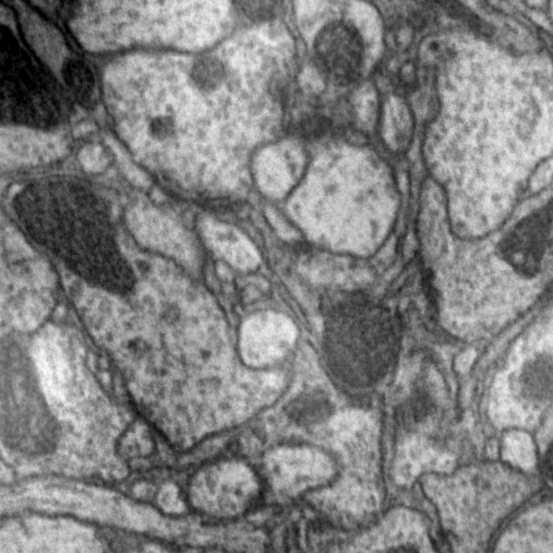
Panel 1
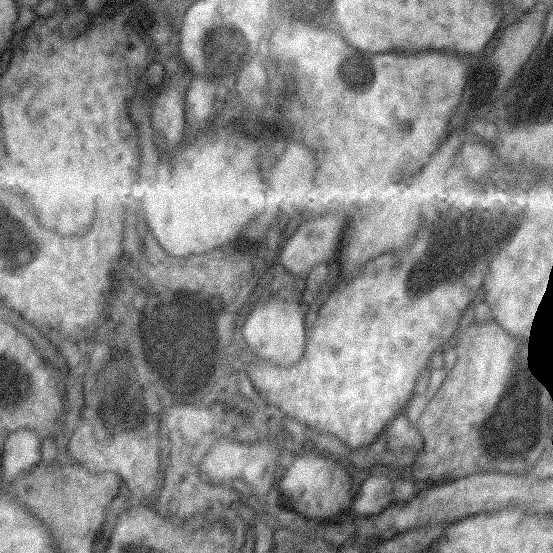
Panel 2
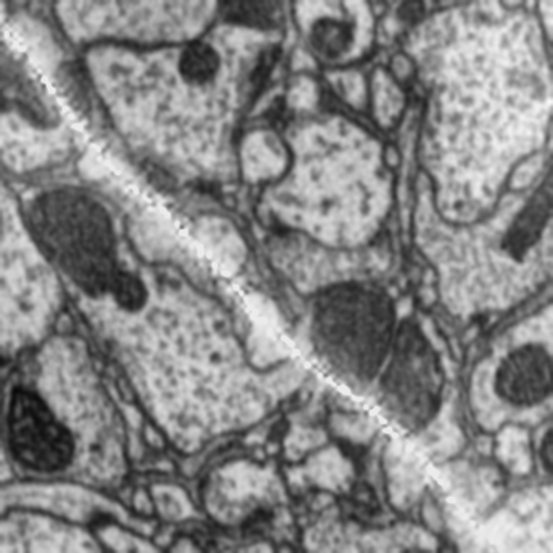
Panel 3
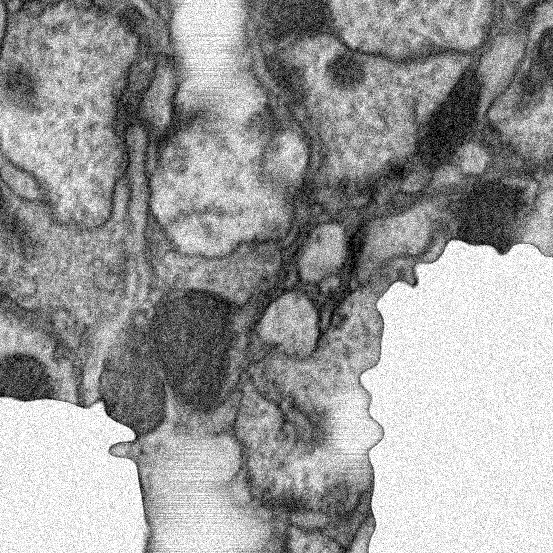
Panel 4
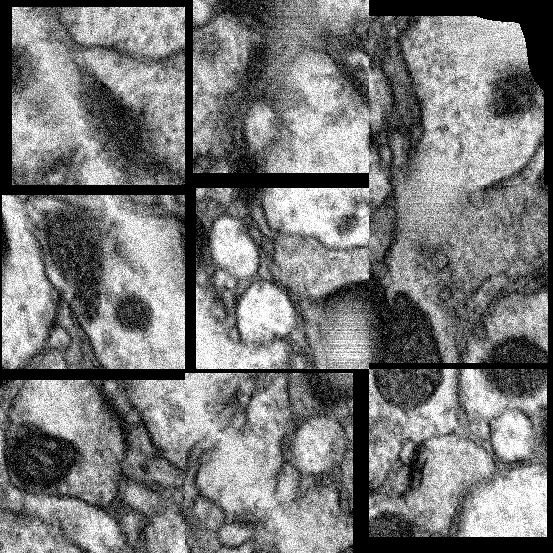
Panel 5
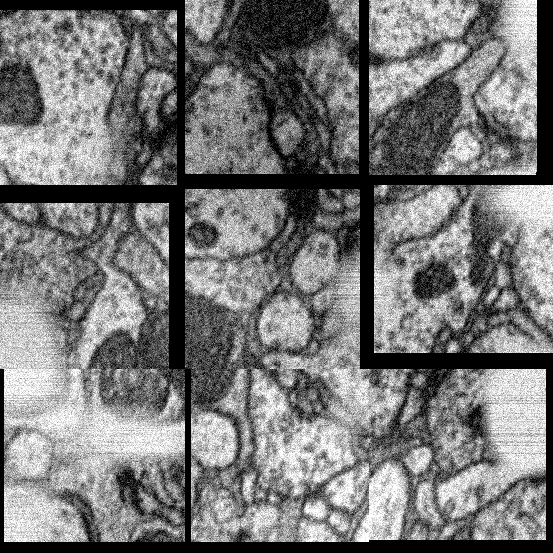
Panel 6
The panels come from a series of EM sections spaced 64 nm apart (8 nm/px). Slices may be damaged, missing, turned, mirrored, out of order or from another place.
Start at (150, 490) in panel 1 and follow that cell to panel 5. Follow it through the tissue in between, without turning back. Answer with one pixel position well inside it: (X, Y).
(132, 528)

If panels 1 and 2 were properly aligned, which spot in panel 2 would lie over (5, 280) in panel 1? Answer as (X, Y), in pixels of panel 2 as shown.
(536, 279)

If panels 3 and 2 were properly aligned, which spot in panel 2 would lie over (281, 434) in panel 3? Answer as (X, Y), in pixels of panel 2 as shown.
(268, 425)

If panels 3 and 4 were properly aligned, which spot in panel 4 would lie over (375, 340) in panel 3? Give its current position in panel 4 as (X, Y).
(169, 348)

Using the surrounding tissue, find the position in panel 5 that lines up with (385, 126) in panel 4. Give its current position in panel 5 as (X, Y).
(171, 122)

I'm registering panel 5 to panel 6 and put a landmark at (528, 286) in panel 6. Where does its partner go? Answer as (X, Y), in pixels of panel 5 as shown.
(37, 323)

